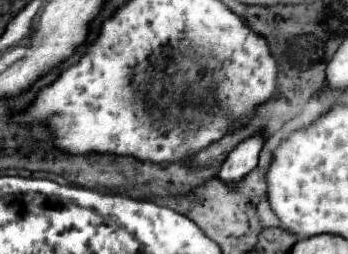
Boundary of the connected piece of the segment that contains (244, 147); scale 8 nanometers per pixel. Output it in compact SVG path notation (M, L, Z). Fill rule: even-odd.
M256 133L254 137L240 141L238 147L232 149L224 159L218 177L226 183L240 181L246 173L250 173L258 165L258 153L262 149L262 143L264 143L264 133Z

